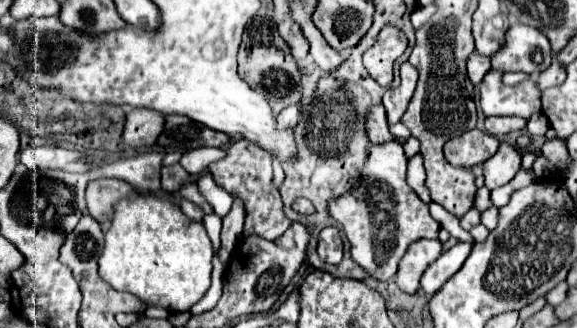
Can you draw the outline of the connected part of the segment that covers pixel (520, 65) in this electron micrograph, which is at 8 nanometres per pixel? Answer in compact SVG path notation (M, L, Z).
M512 24L504 44L490 56L492 70L540 74L552 60L550 42L542 32L524 24Z

